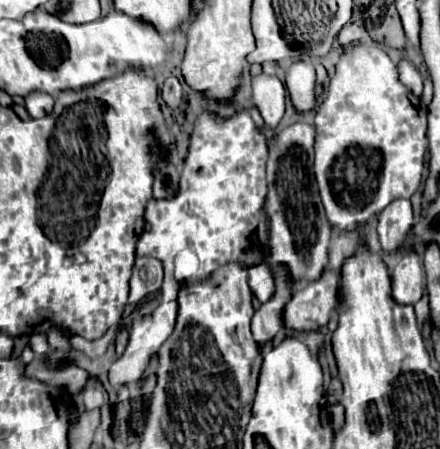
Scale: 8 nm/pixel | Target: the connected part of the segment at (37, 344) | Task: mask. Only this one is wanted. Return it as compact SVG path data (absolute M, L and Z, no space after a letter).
M33 334L29 338L29 346L35 354L45 354L49 350L49 342L47 342L47 336L45 334Z

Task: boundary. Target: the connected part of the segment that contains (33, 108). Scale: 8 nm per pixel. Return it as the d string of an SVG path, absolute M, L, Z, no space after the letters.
M33 92L25 98L25 108L31 118L43 118L45 114L49 114L53 110L53 104L55 104L55 100L47 92Z

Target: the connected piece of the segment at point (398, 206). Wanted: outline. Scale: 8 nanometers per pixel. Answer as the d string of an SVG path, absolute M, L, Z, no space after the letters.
M393 200L385 210L379 214L377 232L381 238L381 248L387 254L397 254L405 238L413 226L413 210L409 200Z

